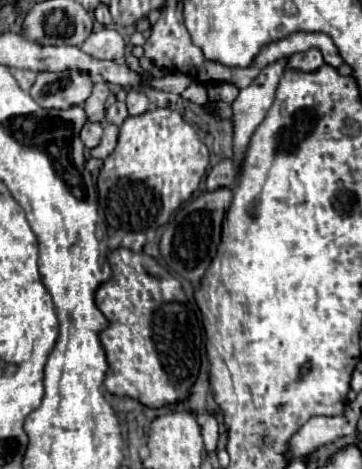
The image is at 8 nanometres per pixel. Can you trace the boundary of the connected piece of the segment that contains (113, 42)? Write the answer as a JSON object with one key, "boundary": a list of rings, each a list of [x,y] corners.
{"boundary":[[[100,29],[94,31],[82,45],[80,49],[96,59],[112,59],[120,61],[124,59],[124,39],[118,31],[114,29]]]}

